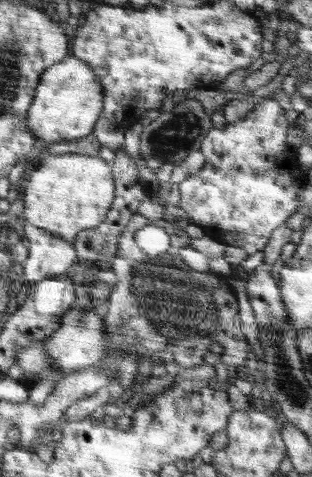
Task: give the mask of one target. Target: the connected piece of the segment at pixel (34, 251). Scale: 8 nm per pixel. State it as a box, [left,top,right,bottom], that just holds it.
[19,220,75,291]

